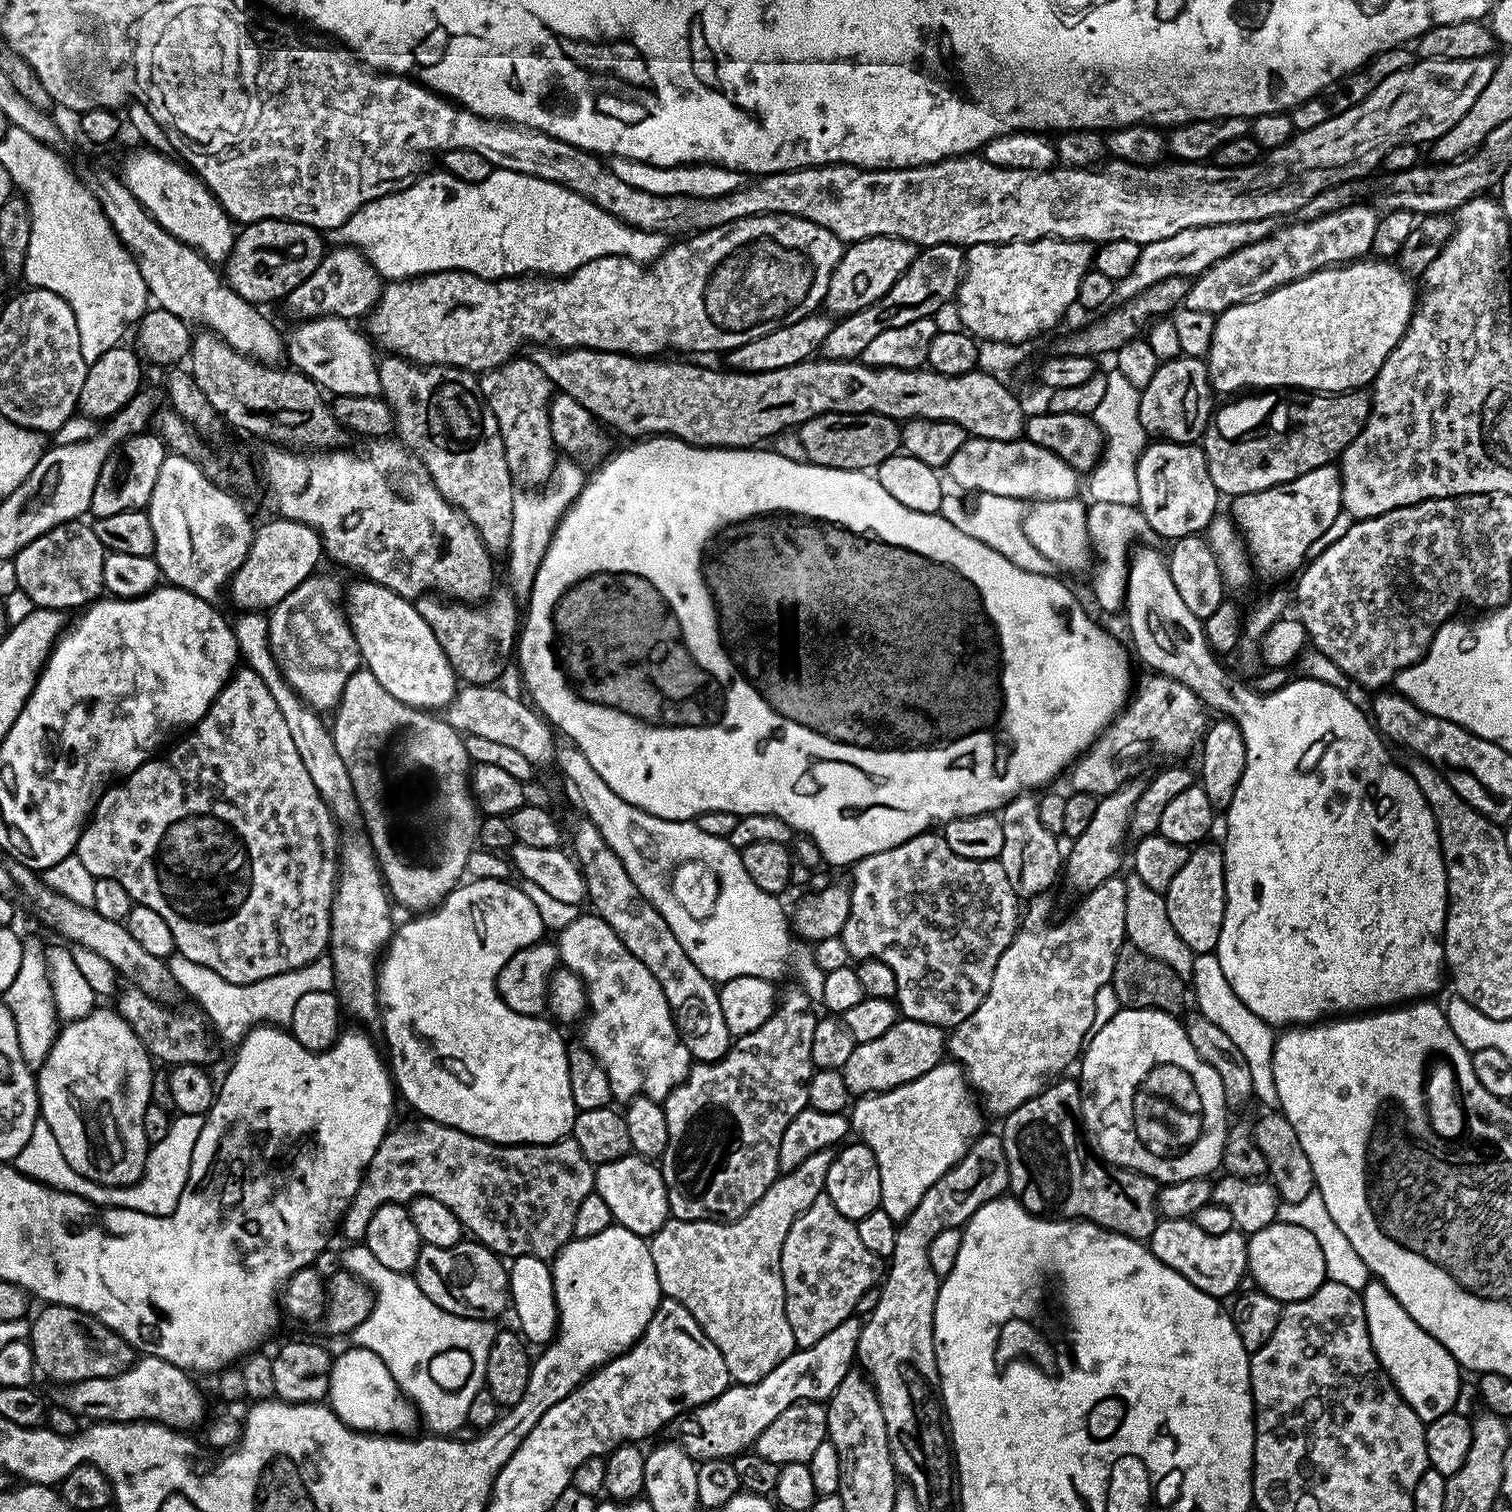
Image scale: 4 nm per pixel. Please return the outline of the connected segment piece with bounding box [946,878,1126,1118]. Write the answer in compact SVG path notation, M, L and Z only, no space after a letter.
M1113 878L1102 882L1102 886L1093 892L1083 893L1079 897L1080 905L1057 924L1048 924L1048 915L1052 912L1049 897L1031 897L1015 938L1010 946L1006 946L1002 958L998 958L998 966L994 966L990 994L982 998L982 1006L978 1006L978 1010L974 1010L966 1022L951 1029L947 1037L947 1055L964 1069L969 1085L982 1097L983 1107L989 1117L1003 1118L1018 1110L1022 1102L1037 1096L1045 1088L1046 1082L1060 1074L1055 1072L1071 1064L1073 1067L1083 1053L1094 1026L1094 994L1109 987L1114 974L1114 958L1118 958L1118 950L1126 943L1124 883L1123 879Z

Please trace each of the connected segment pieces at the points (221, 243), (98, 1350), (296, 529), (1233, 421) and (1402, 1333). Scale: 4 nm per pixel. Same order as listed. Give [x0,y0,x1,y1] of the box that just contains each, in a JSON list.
[[122,147,238,262],[30,1304,138,1385],[226,518,322,613],[1202,390,1370,498],[1362,1279,1462,1425]]

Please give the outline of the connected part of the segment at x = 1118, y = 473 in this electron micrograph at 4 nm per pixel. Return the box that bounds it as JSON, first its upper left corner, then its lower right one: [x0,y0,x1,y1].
[1090,369,1148,506]

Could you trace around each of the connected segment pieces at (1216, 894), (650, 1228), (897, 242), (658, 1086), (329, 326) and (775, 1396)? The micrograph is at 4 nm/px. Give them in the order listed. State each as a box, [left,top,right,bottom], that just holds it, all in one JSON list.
[[1163,842,1226,954],[595,1154,670,1238],[823,236,918,318],[558,915,692,1102],[286,316,381,397],[671,1319,862,1460]]

